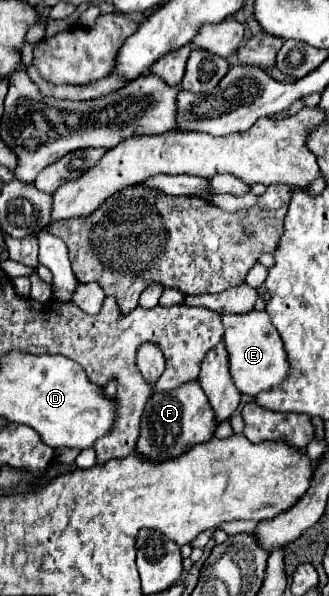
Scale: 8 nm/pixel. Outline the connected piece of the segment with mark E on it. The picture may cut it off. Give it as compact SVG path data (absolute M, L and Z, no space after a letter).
M251 310L247 314L225 314L223 326L223 342L229 350L229 370L237 390L255 398L259 392L277 388L289 372L289 362L283 350L283 340L279 338L279 332L275 332L275 326L271 326L271 316L265 310Z

